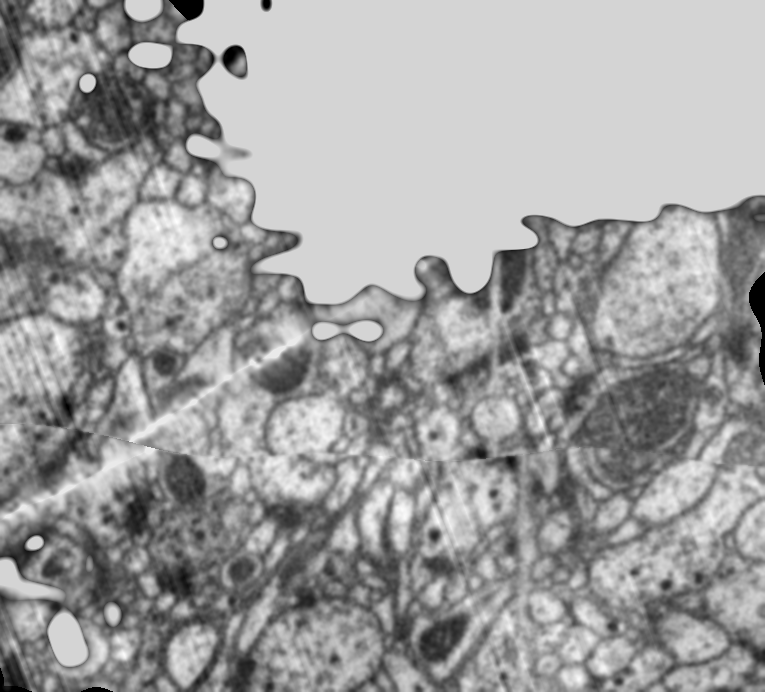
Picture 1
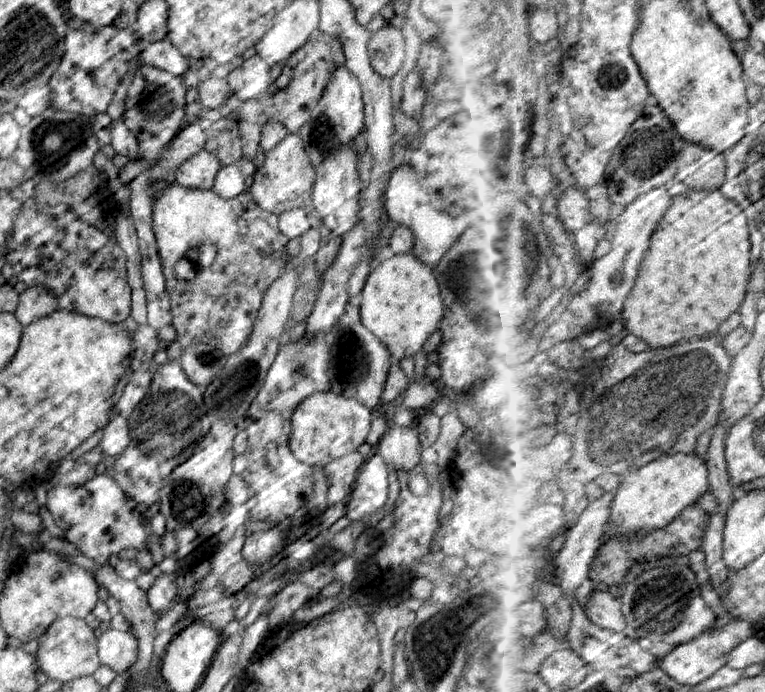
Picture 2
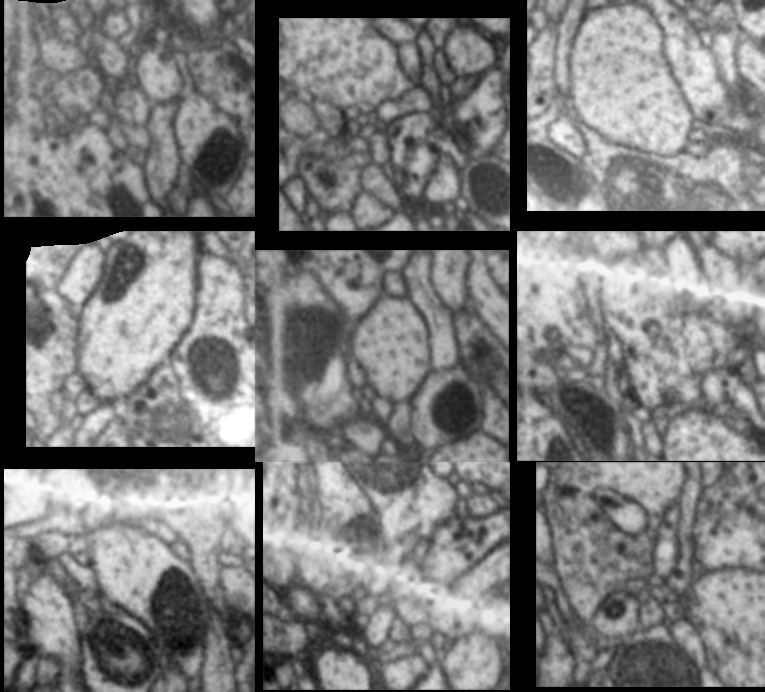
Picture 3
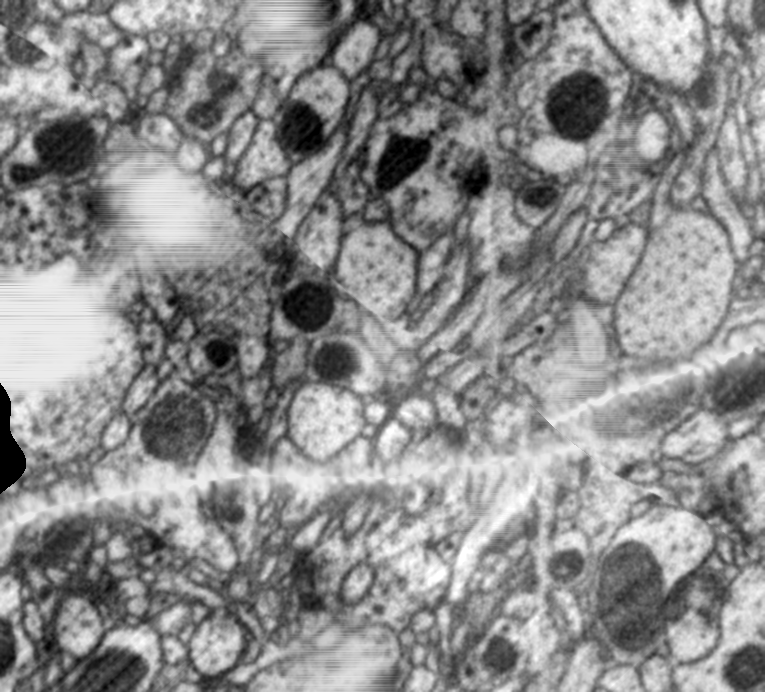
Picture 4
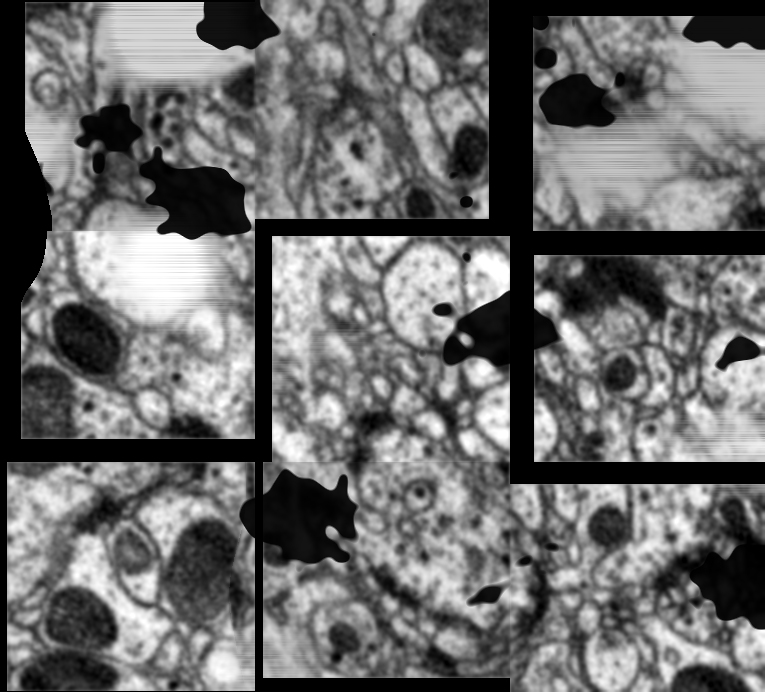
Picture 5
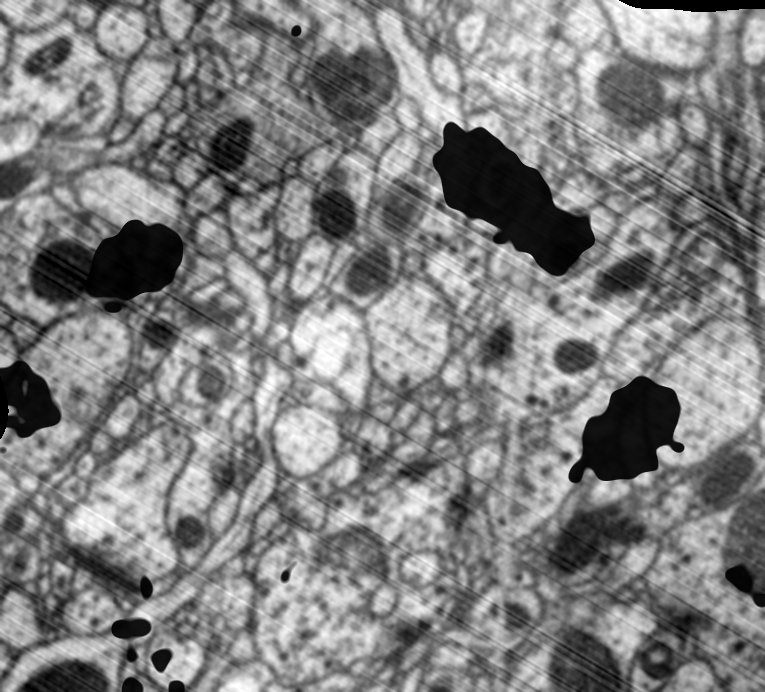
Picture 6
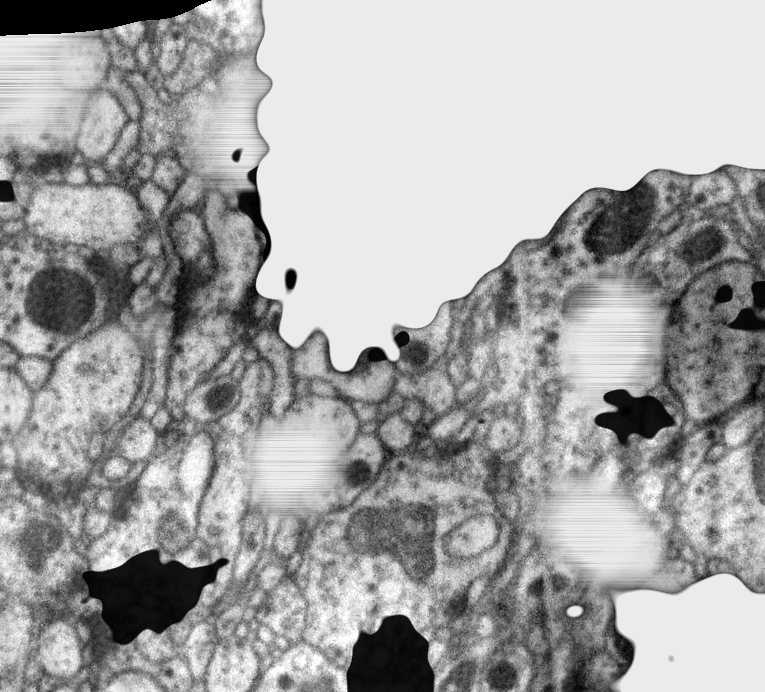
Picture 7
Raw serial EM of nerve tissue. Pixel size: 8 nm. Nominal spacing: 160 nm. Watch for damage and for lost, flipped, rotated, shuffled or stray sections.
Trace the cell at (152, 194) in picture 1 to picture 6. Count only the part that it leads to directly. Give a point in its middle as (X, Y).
(191, 168)

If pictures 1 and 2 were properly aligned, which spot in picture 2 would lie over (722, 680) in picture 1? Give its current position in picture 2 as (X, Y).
(717, 660)

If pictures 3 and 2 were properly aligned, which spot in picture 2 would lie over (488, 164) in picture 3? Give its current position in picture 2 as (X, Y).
(77, 116)

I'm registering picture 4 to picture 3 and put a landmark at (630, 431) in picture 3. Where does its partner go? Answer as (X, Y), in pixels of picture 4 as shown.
(438, 632)

